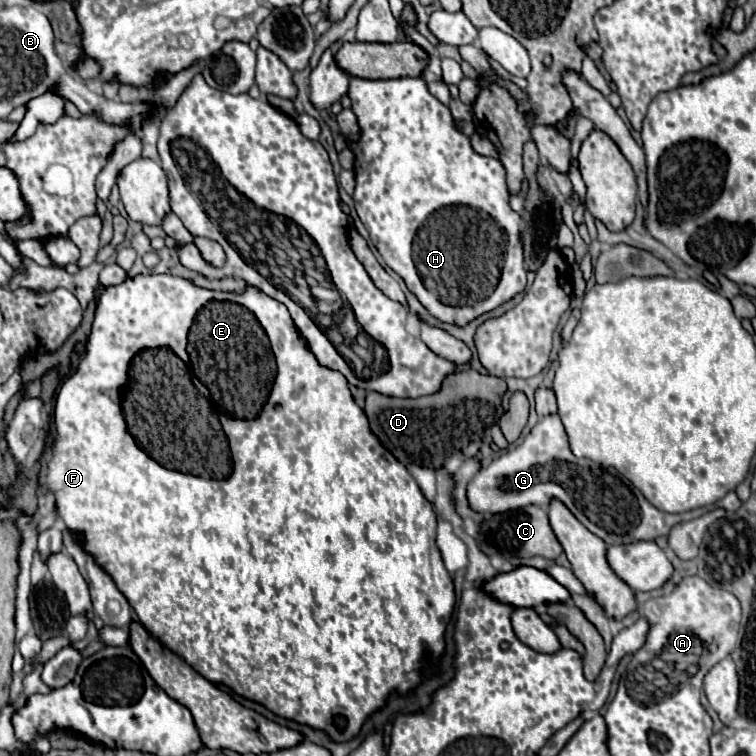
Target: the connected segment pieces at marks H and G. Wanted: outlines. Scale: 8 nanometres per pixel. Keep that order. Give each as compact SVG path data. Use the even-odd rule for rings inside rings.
M424 75L418 77L400 77L394 81L380 81L380 85L376 85L376 81L370 79L358 79L358 77L350 77L350 87L348 87L348 97L352 101L352 111L358 117L360 123L360 139L358 141L348 141L348 147L354 151L356 161L354 161L354 171L356 171L356 191L354 191L354 203L356 203L356 213L362 219L364 227L370 233L372 243L376 245L378 253L382 255L382 259L386 261L386 265L396 271L406 287L416 295L416 299L426 307L426 311L436 317L442 323L452 323L458 327L468 325L470 321L474 321L476 317L494 311L496 307L508 303L514 295L518 295L520 291L524 291L526 287L526 269L524 269L524 261L522 261L522 243L520 243L520 215L514 213L508 205L510 195L506 189L506 169L504 165L494 159L494 157L482 157L478 153L472 151L470 147L470 137L460 133L456 129L456 121L450 115L450 109L446 105L442 105L430 91L428 91L428 81ZM444 207L472 207L472 209L464 209L464 211L456 211L456 209L444 209Z
M556 413L546 415L538 425L534 425L518 447L508 449L482 467L468 485L468 501L472 509L480 513L504 513L526 505L546 507L550 497L558 497L572 515L606 545L654 541L656 537L668 535L676 523L696 519L710 511L710 507L700 507L672 515L656 509L654 505L648 509L644 495L620 473L606 469L592 459L578 459L570 451L566 431Z

